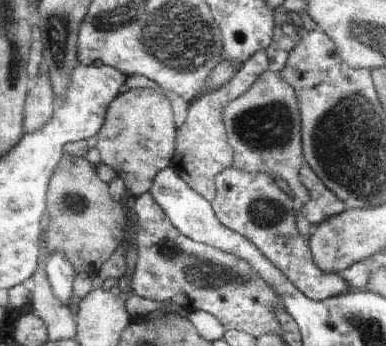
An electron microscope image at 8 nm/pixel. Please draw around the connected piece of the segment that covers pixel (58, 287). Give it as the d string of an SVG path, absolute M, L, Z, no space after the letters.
M54 253L53 257L47 263L47 273L53 285L55 295L69 305L74 297L73 281L75 280L76 272L73 269L71 259L65 253Z

